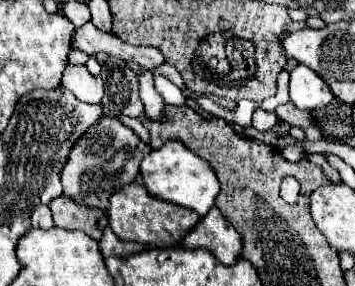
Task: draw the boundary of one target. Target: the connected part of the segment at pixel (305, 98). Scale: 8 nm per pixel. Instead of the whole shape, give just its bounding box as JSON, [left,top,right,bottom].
[290,65,334,109]

